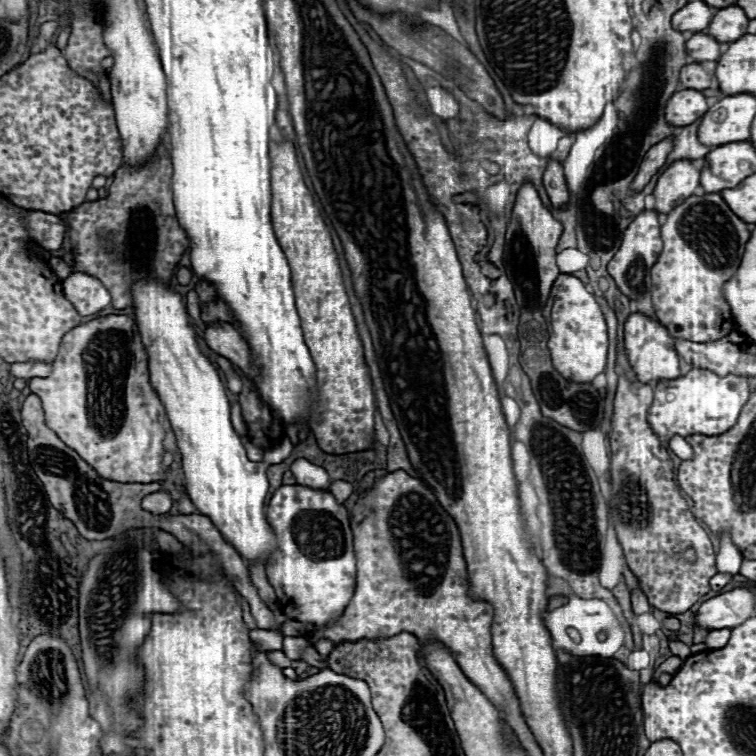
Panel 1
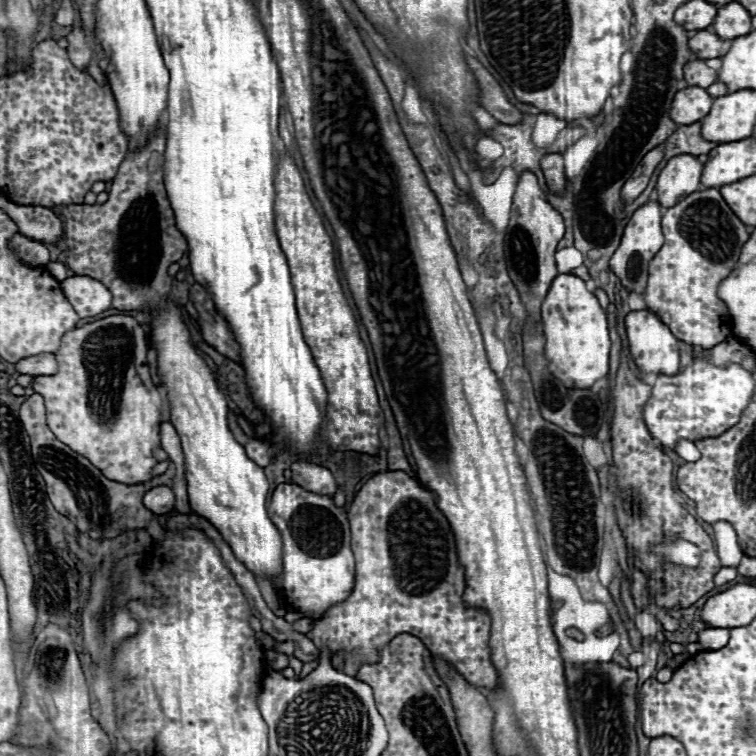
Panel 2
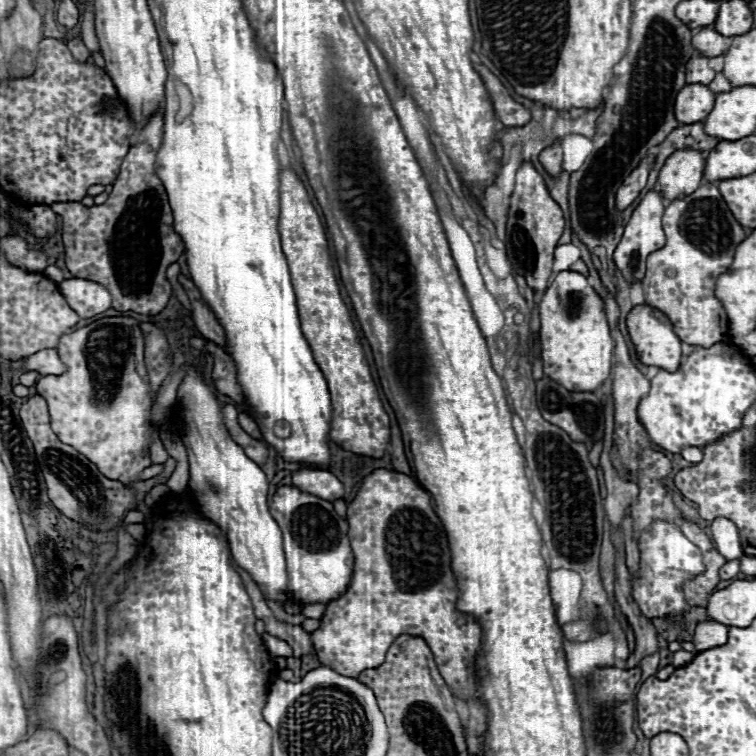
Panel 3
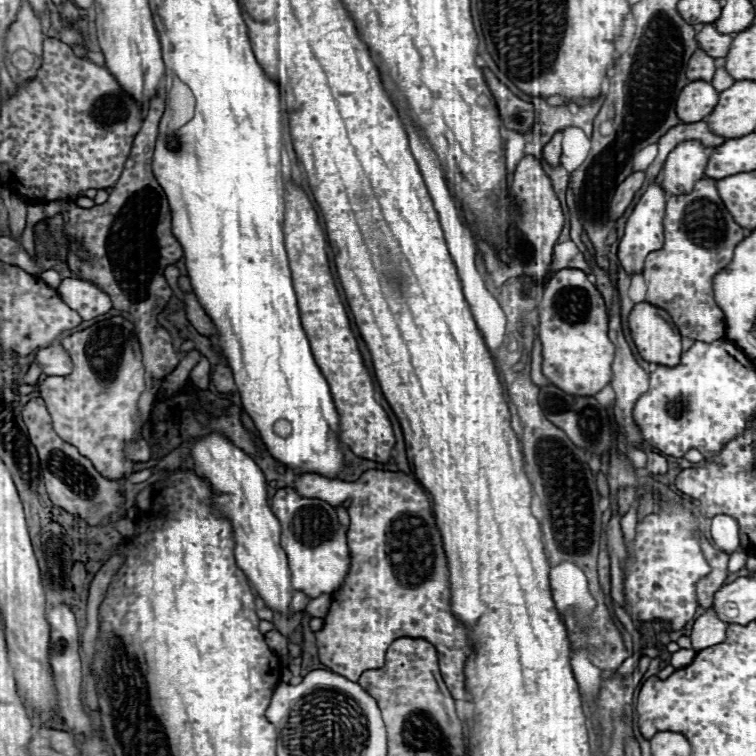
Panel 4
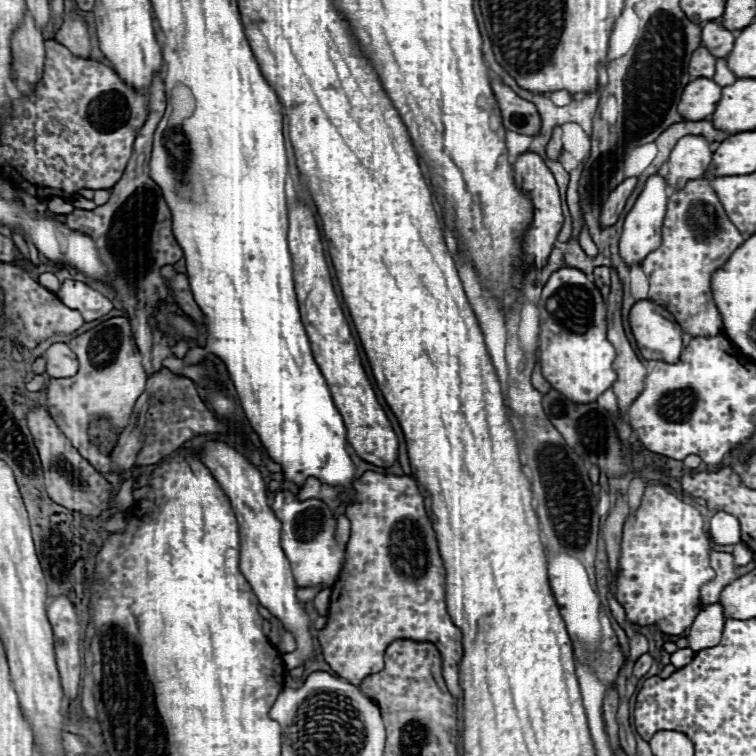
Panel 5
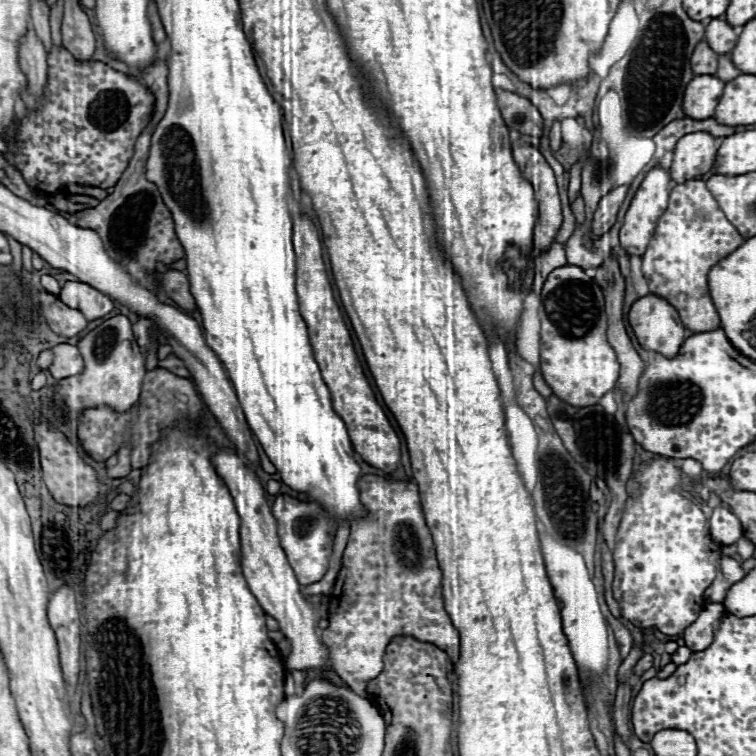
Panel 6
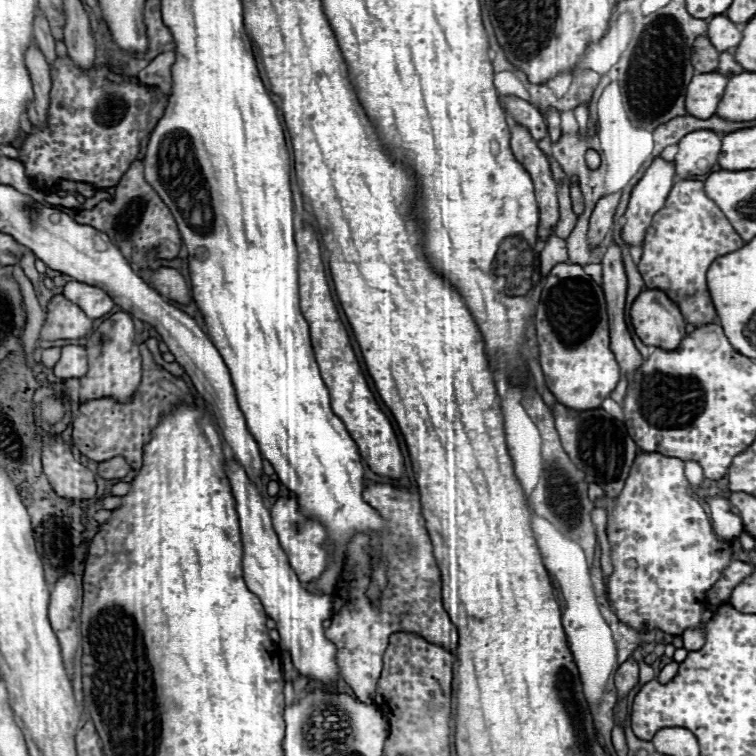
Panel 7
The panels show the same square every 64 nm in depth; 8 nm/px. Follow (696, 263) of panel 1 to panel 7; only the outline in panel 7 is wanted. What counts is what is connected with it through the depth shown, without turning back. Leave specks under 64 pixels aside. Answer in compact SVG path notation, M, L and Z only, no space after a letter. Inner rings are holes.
M678 180L670 190L664 208L656 212L646 230L644 254L638 270L646 282L646 288L666 292L670 300L680 306L686 322L704 326L716 318L706 286L706 270L718 256L734 252L742 246L742 238L734 232L728 218L704 194L704 184L700 180Z

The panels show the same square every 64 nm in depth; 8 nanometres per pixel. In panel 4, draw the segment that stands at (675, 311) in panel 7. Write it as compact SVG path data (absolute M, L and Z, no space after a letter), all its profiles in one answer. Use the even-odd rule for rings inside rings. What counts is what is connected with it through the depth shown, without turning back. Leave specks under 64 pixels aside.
M640 302L628 316L632 340L646 362L676 366L682 354L680 332L672 318L648 302Z

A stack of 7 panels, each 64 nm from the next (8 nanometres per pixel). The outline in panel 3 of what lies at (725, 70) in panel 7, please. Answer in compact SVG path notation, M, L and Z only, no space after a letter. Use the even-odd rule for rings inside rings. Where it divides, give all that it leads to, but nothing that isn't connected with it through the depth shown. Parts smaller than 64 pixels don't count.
M718 72L716 78L714 78L708 86L710 86L710 90L716 92L716 94L720 94L720 92L728 92L728 90L732 88L732 86L730 86L730 80L728 80L722 72Z

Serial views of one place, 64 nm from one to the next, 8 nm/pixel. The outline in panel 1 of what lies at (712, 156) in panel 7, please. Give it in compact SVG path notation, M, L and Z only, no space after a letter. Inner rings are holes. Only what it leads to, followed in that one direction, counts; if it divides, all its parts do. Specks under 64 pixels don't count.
M676 160L672 162L658 178L654 196L656 210L668 214L678 202L692 196L700 186L700 170L694 168L692 160Z

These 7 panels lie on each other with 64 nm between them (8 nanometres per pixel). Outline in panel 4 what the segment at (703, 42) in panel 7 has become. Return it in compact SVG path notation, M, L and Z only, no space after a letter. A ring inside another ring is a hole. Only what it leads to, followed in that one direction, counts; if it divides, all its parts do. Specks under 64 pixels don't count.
M696 50L694 52L694 56L690 58L690 62L688 62L688 70L686 70L686 76L690 78L690 80L712 80L712 76L714 76L714 58L712 56L708 56L704 50Z

